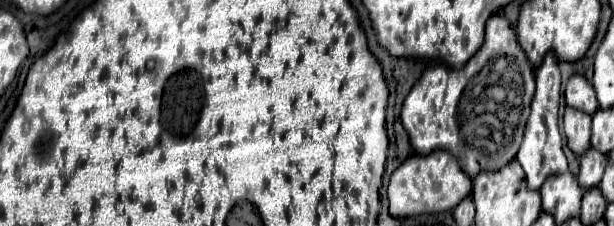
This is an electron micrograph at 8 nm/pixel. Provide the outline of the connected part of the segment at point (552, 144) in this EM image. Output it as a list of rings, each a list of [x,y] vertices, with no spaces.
[[[547,55],[543,65],[535,71],[537,77],[537,91],[535,99],[531,103],[531,115],[527,119],[525,127],[525,137],[521,143],[521,149],[517,153],[517,161],[521,163],[525,175],[527,175],[527,185],[531,191],[541,189],[545,179],[551,173],[565,173],[567,171],[567,159],[563,153],[563,139],[559,133],[559,99],[561,99],[561,73],[557,67],[555,55]]]

